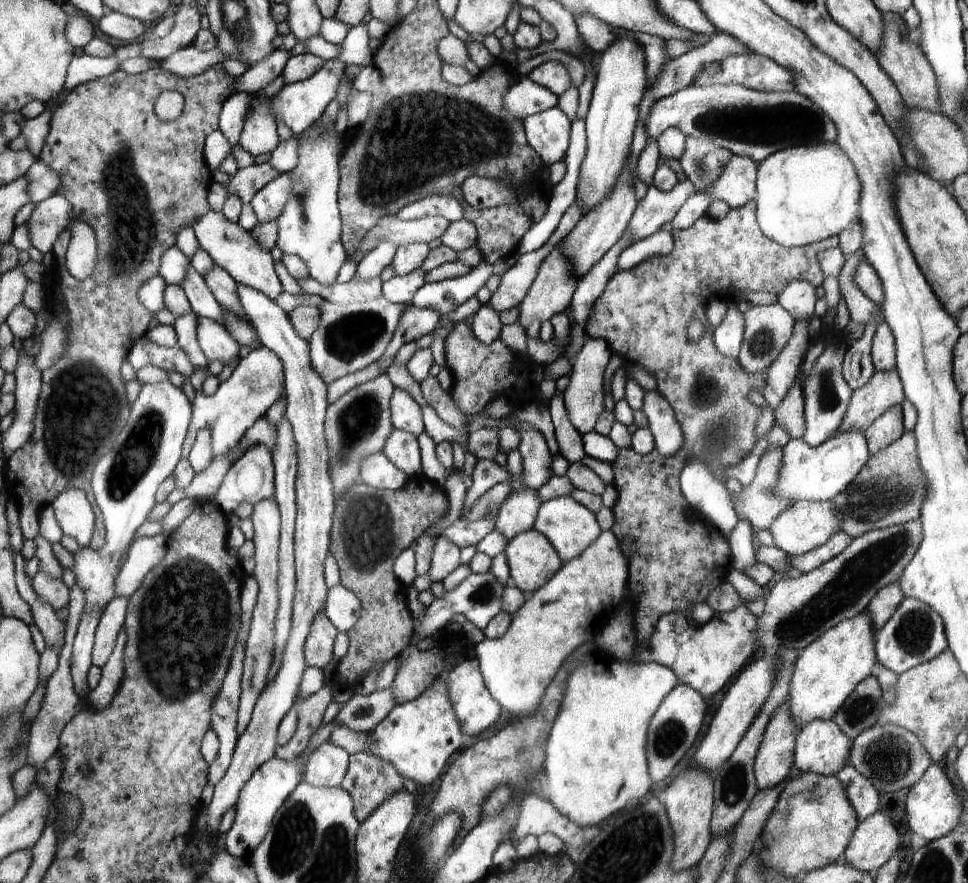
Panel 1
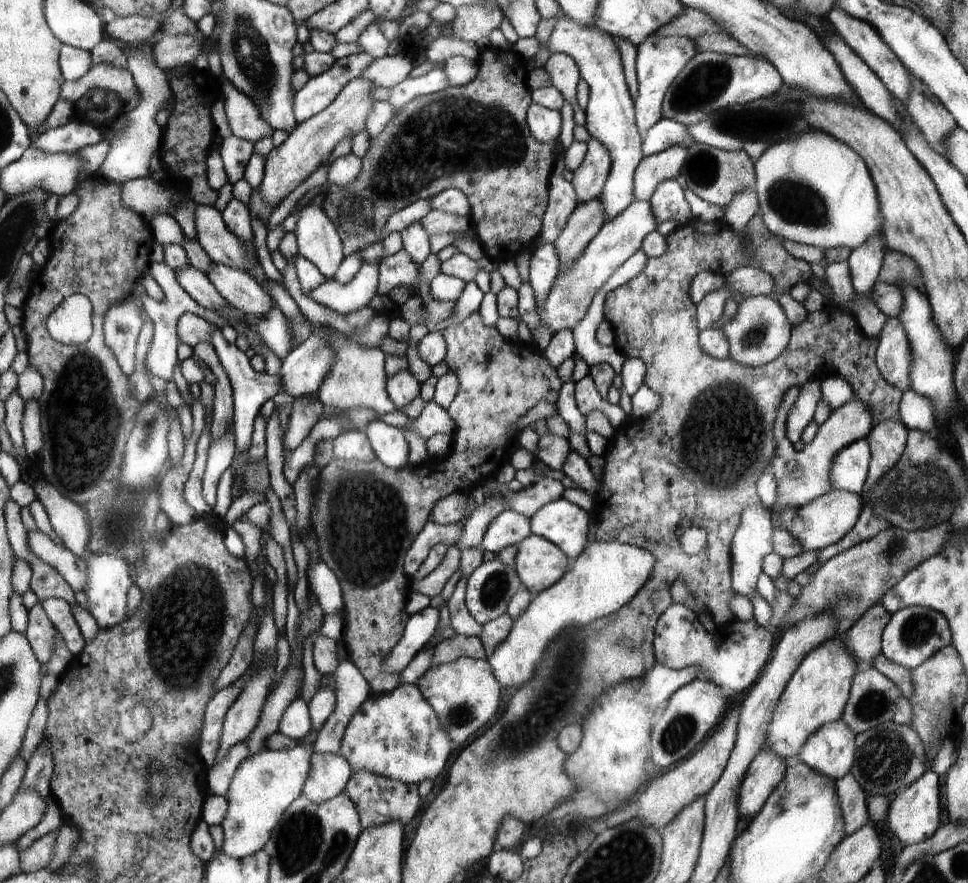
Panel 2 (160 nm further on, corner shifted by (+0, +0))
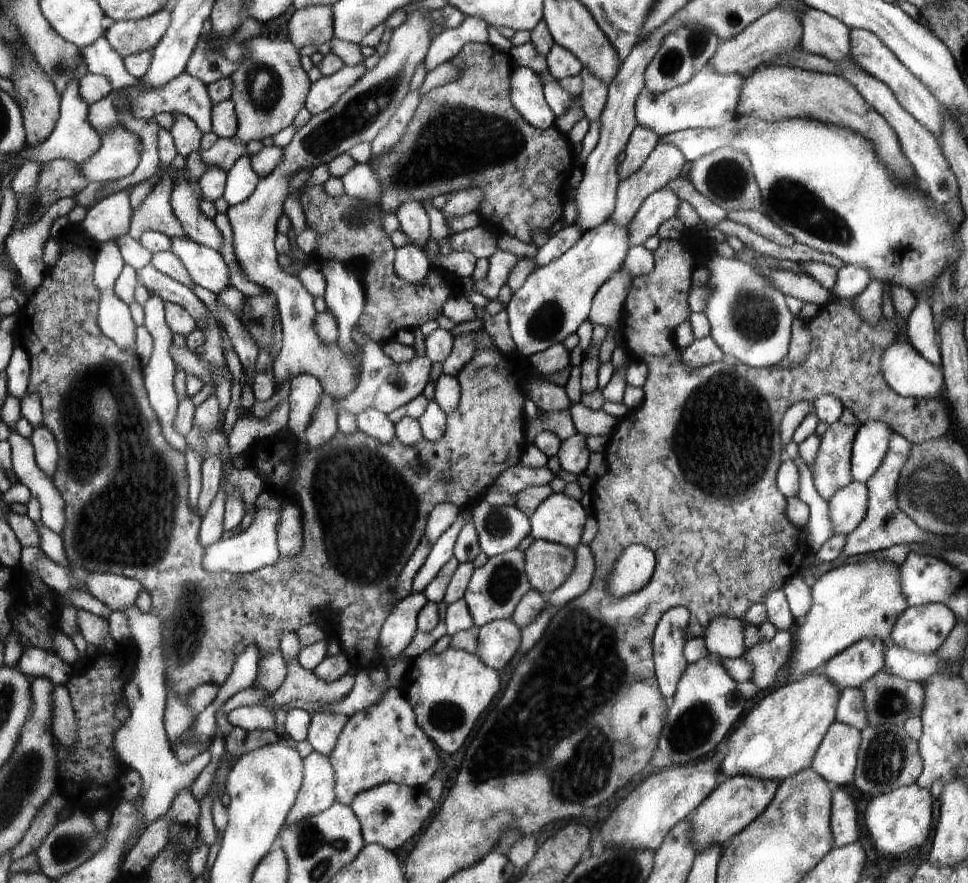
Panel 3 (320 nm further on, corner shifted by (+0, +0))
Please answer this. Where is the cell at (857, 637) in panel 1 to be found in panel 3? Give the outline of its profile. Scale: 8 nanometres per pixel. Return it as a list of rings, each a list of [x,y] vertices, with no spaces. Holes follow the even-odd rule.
[[[821,670],[776,687],[749,712],[747,719],[731,735],[729,747],[716,758],[721,780],[750,775],[781,782],[812,766],[829,726],[837,718],[839,700],[840,688],[822,675]]]

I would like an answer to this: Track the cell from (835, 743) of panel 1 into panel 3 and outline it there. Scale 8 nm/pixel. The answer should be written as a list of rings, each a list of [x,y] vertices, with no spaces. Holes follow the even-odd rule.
[[[835,720],[829,726],[812,768],[832,787],[852,786],[856,776],[861,731],[857,727]]]

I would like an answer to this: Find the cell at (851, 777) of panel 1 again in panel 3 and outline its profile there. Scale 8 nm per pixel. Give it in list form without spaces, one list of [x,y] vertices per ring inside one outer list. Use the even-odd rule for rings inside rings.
[[[835,786],[833,791],[832,834],[834,848],[843,847],[858,840],[858,812],[854,800],[844,792],[846,787]]]

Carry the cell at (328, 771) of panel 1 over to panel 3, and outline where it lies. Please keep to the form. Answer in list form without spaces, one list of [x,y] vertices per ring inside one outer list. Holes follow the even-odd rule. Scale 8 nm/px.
[[[313,751],[305,758],[305,782],[297,794],[296,804],[290,809],[285,827],[320,814],[335,803],[335,772],[329,758]]]

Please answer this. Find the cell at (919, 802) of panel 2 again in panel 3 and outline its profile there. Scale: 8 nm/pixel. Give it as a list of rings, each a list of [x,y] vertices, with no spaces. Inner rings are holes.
[[[918,783],[900,787],[891,790],[889,793],[881,794],[880,797],[873,798],[866,806],[866,828],[870,838],[874,840],[876,848],[882,854],[890,854],[902,858],[918,851],[919,847],[926,842],[926,838],[930,836],[930,826],[932,826],[932,798],[930,793],[934,790],[928,790]]]

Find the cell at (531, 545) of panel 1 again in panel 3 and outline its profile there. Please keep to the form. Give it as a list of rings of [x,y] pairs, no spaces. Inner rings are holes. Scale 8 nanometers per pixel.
[[[534,539],[524,553],[529,582],[545,597],[566,582],[576,564],[575,551],[560,543]]]

